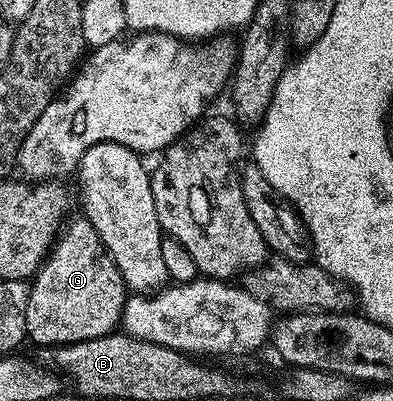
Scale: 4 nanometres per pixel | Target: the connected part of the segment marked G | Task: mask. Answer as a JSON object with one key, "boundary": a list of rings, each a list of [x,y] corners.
{"boundary":[[[86,218],[78,219],[72,219],[60,231],[54,248],[30,281],[25,326],[27,340],[35,346],[62,346],[109,336],[123,319],[123,306],[129,295],[127,285],[97,230]]]}

